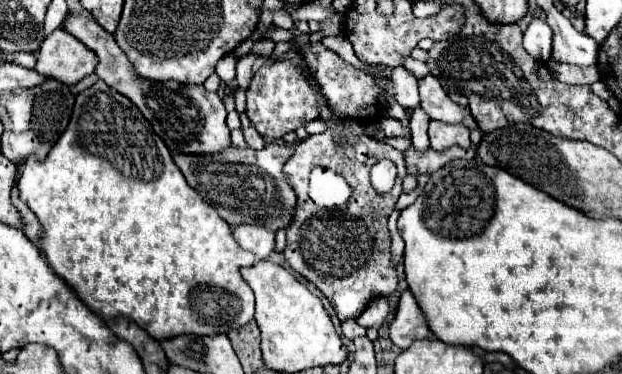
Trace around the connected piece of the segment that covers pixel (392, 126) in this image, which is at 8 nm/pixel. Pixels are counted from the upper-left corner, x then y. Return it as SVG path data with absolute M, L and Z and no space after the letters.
M380 118L380 128L386 132L388 138L392 138L392 136L404 136L406 134L402 124L398 120L394 120L394 118Z

